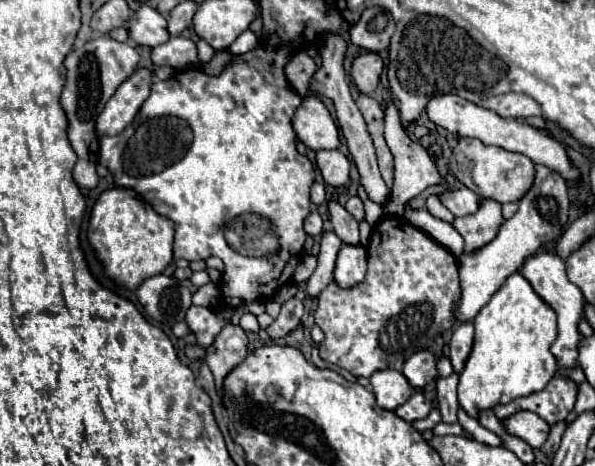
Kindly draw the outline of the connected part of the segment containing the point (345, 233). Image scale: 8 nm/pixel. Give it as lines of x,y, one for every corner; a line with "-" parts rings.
330,201
330,221
334,225
334,233
342,239
342,243
346,245
358,245
360,237
358,237
358,223
356,219
336,201

